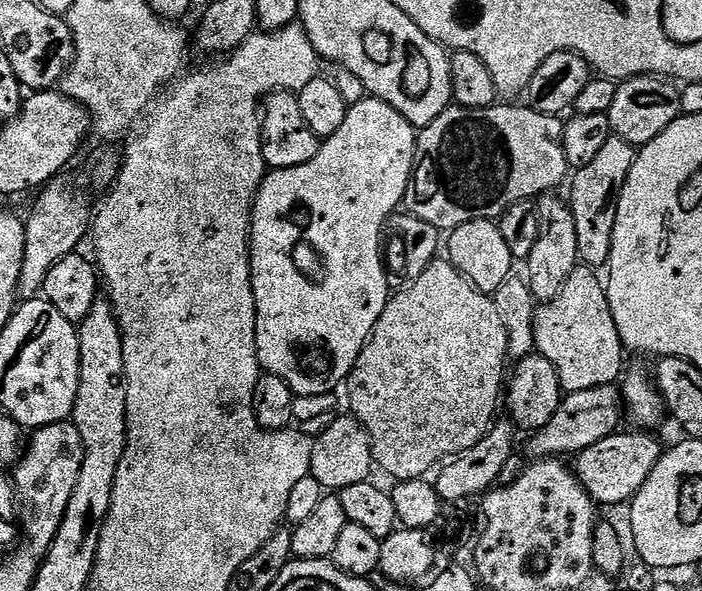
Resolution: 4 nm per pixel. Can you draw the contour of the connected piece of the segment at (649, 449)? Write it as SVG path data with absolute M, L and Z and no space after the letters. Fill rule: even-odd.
M618 430L612 436L602 438L602 442L594 442L594 446L586 446L586 450L576 453L574 471L581 486L590 494L597 505L627 505L642 490L646 478L650 478L650 470L658 466L662 455L662 447L648 430Z

